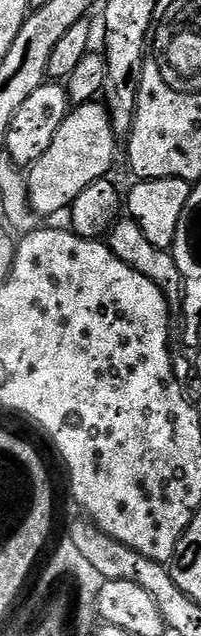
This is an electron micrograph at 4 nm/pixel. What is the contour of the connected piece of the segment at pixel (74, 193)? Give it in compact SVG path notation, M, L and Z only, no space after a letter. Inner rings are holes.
M100 100L89 101L86 105L70 108L59 131L55 131L55 139L51 139L51 147L47 147L47 151L43 151L41 158L27 169L29 201L35 214L46 217L46 215L55 215L62 210L64 212L91 183L108 178L112 174L113 160L117 157L117 141L119 141L119 134L113 130L109 110Z

